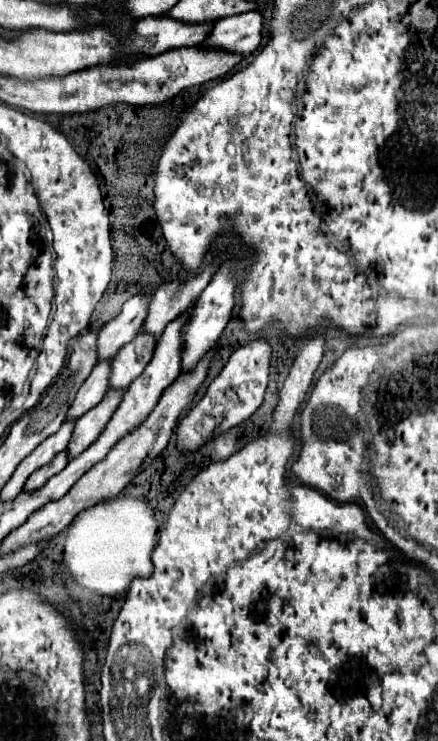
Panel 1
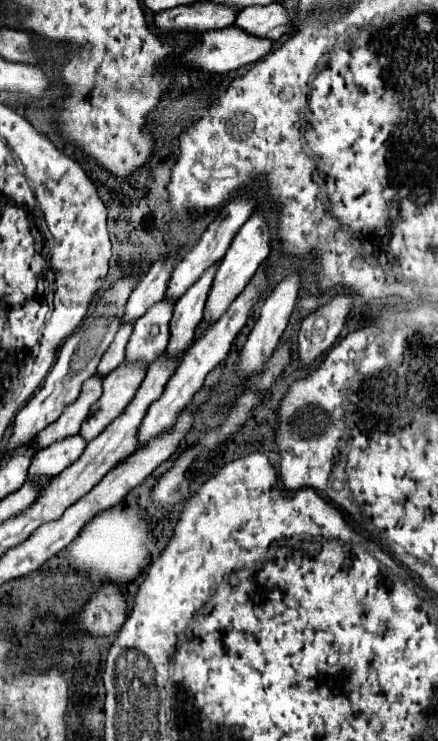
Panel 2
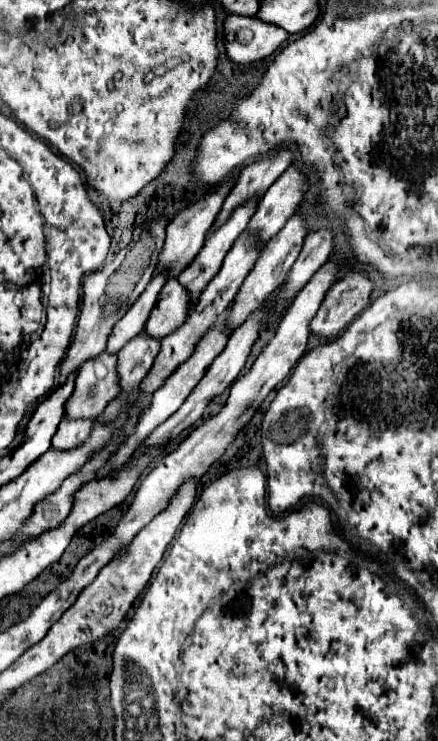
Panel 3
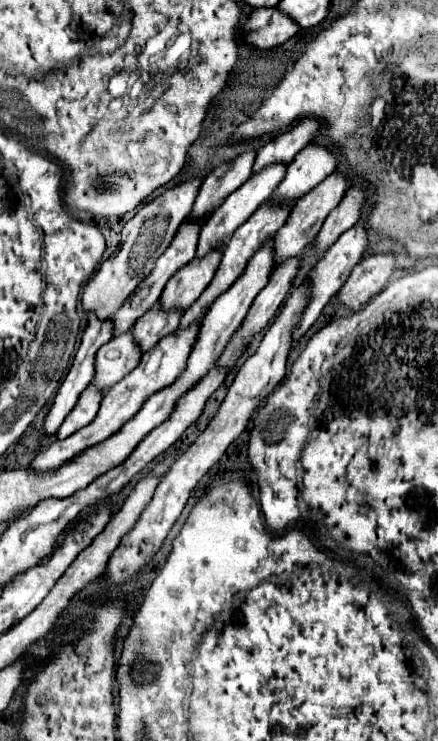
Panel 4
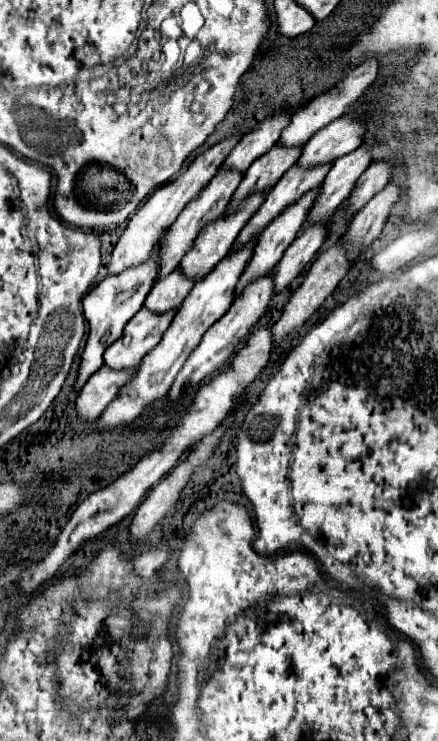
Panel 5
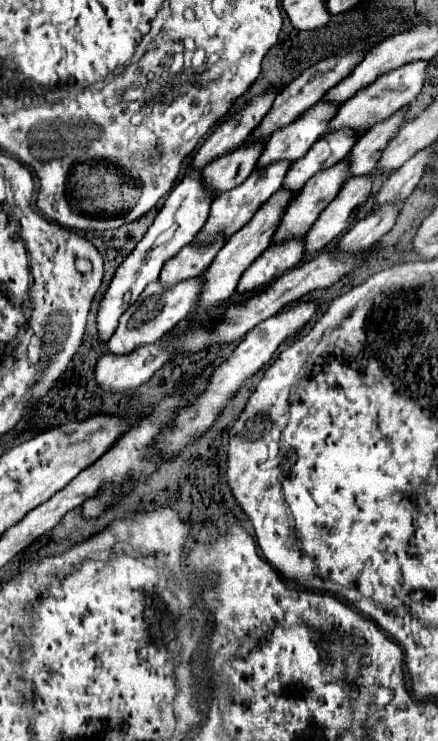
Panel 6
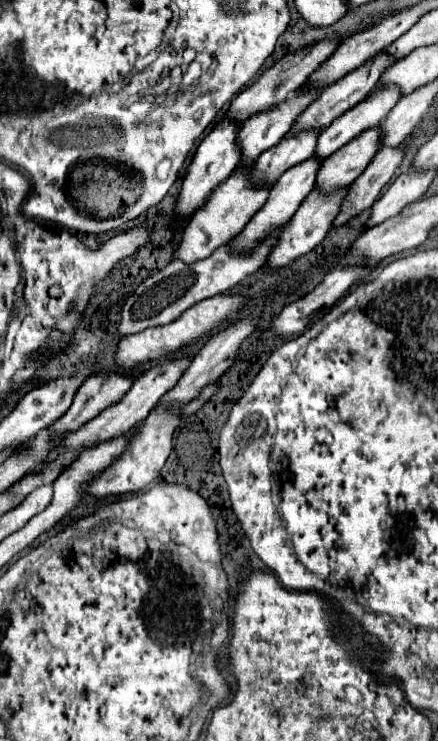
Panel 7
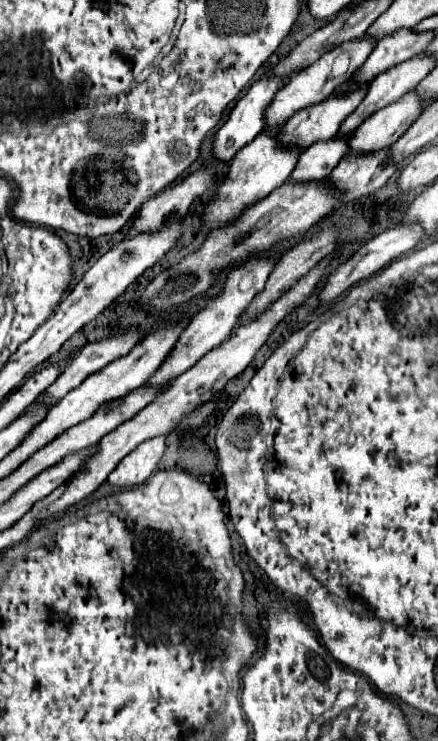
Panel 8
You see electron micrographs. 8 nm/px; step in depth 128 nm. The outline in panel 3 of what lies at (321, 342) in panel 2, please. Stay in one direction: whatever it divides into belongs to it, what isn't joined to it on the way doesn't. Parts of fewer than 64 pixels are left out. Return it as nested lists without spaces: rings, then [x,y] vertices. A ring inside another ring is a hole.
[[[348,272],[328,290],[310,330],[326,338],[336,336],[368,306],[372,290],[374,282],[368,278],[368,272]]]

